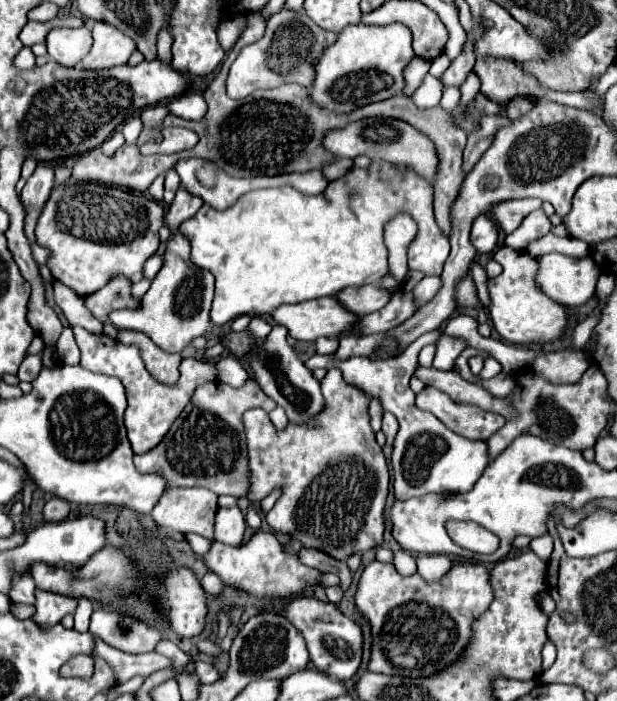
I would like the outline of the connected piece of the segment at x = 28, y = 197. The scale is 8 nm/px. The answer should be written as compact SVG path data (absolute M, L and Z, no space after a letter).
M38 164L34 174L26 180L26 186L20 194L26 218L24 218L24 234L30 244L36 242L34 238L34 226L36 220L50 196L50 190L54 186L54 168L50 164Z

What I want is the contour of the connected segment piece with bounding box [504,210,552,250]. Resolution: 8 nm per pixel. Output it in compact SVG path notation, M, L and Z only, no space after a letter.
M534 210L532 214L528 214L524 218L524 222L520 224L520 228L512 234L508 234L504 238L504 244L514 248L514 250L526 250L526 246L542 236L546 236L550 232L552 224L548 220L548 216L544 214L544 210Z

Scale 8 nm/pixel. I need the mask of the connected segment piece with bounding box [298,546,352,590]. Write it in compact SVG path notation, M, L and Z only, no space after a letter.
M304 546L300 548L298 556L300 556L300 562L310 566L310 568L316 568L320 572L334 572L334 574L338 574L342 590L348 590L348 586L352 582L352 574L350 574L350 568L348 568L346 560L336 560L336 558L332 558L326 552L320 552L316 548L304 548Z

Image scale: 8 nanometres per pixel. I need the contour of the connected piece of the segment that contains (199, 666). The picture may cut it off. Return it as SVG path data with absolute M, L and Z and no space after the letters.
M196 662L196 676L202 680L202 684L212 684L220 678L218 670L212 666L212 664L206 664L206 662Z

